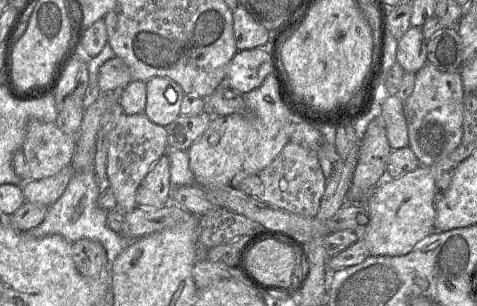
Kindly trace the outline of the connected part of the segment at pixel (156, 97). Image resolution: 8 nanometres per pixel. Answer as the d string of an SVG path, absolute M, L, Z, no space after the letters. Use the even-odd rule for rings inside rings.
M162 76L150 78L146 81L145 115L155 124L167 126L180 115L184 94L182 87L171 78ZM169 86L177 93L175 102L169 102L165 96Z

